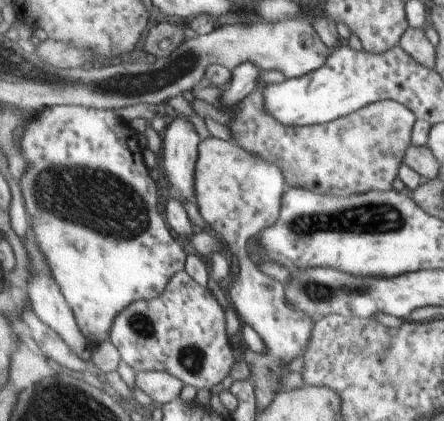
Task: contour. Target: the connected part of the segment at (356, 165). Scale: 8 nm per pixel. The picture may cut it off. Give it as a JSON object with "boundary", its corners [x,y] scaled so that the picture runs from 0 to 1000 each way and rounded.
{"boundary":[[[590,200],[572,211],[552,235],[545,235],[529,249],[509,254],[507,261],[520,283],[514,287],[509,299],[520,314],[520,333],[525,340],[550,349],[559,361],[570,368],[579,368],[581,375],[595,378],[599,385],[619,390],[642,418],[642,432],[649,444],[680,444],[687,449],[703,449],[716,461],[750,461],[766,466],[793,466],[833,454],[876,454],[883,449],[883,432],[892,428],[892,418],[899,418],[899,399],[910,387],[912,373],[917,371],[914,356],[923,352],[923,328],[928,328],[928,304],[937,295],[935,264],[923,261],[917,252],[901,247],[896,240],[874,235],[872,240],[856,240],[829,252],[818,259],[804,261],[802,266],[788,268],[786,273],[759,280],[741,292],[709,295],[709,297],[680,297],[658,299],[637,292],[631,283],[624,283],[613,268],[601,264],[601,247],[597,245],[597,202]]]}

